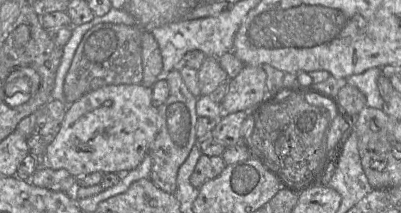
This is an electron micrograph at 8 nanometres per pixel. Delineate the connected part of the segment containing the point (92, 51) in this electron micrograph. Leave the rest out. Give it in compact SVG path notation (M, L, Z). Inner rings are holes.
M101 23L93 26L82 37L64 79L64 102L77 101L86 93L108 85L141 84L142 35L139 25Z

